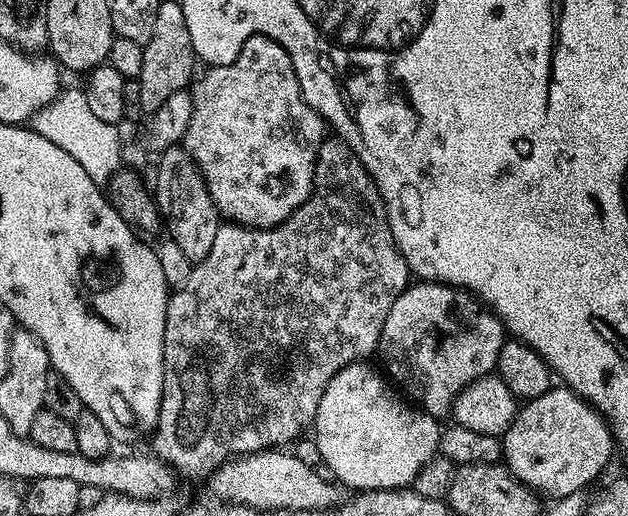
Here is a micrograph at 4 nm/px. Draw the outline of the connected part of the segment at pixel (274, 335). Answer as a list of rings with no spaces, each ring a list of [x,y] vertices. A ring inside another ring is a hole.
[[[334,136],[327,137],[318,149],[314,189],[310,191],[309,200],[278,226],[251,228],[237,224],[219,225],[212,252],[208,252],[208,256],[204,256],[204,260],[191,269],[186,283],[169,295],[164,324],[162,399],[158,422],[152,431],[153,453],[179,475],[182,473],[186,478],[206,478],[209,474],[211,477],[223,462],[231,461],[235,456],[285,447],[285,442],[292,441],[309,422],[311,425],[317,419],[320,396],[324,396],[332,376],[353,362],[369,359],[369,354],[379,349],[384,320],[388,320],[388,312],[392,304],[396,304],[396,296],[405,292],[411,278],[410,267],[402,259],[394,242],[390,222],[386,219],[386,206],[376,184],[348,143]]]

